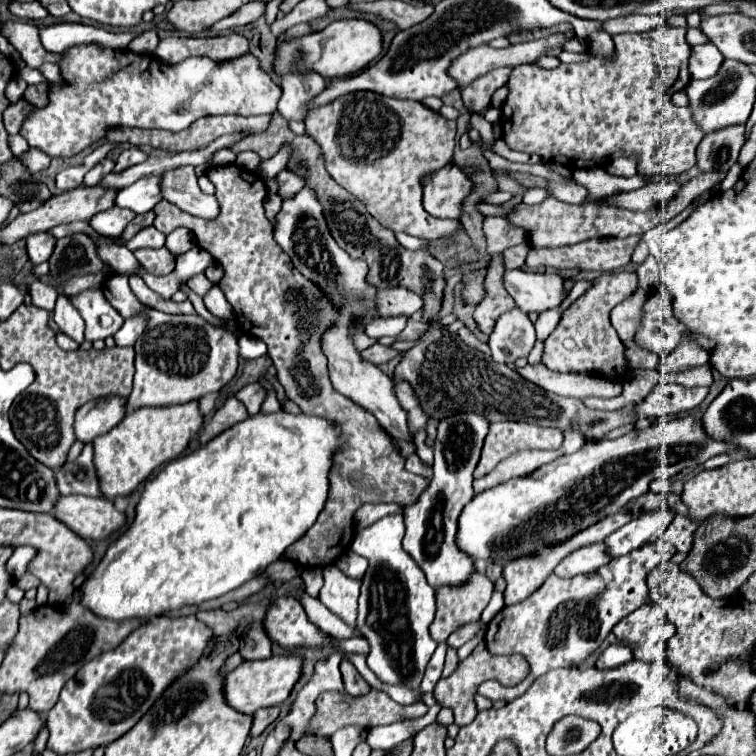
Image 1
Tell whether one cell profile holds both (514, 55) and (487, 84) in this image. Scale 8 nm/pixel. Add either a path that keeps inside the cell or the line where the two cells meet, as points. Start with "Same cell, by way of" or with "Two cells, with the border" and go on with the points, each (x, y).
Two cells, with the border (461, 88), (467, 87), (478, 77), (497, 68), (512, 68)

